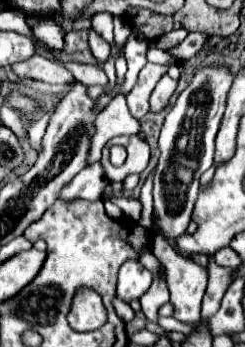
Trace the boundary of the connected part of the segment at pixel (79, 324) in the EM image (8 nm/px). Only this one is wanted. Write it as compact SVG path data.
M79 289L69 311L69 325L75 331L93 331L105 323L105 305L97 291Z

